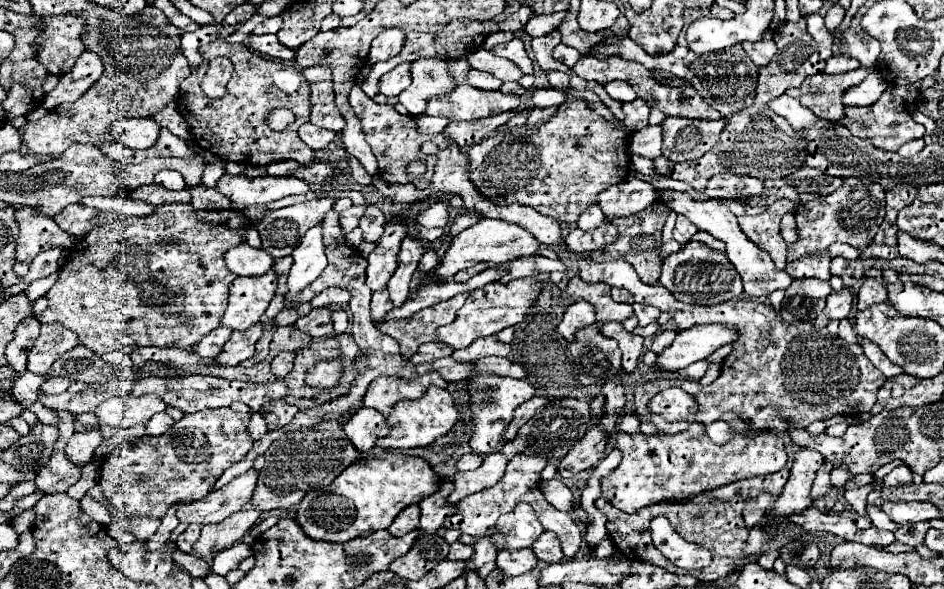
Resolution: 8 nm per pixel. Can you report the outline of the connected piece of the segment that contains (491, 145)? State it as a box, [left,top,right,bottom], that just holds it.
[468,71,632,223]

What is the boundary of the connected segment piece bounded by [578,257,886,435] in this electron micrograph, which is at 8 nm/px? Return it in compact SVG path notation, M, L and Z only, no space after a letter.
M582 257L578 261L578 275L588 283L608 283L612 287L628 289L634 295L636 303L652 305L660 311L666 311L674 319L678 331L694 327L698 323L720 323L738 331L738 339L730 343L732 353L726 357L726 363L722 363L722 371L714 383L702 387L698 381L661 378L636 387L634 403L638 419L652 421L664 433L682 433L690 425L688 421L668 423L648 411L648 401L656 395L656 391L664 391L670 385L694 395L696 403L700 405L700 415L696 417L696 421L704 427L714 423L716 419L722 419L726 413L734 413L738 417L746 417L750 427L758 431L786 433L790 427L804 429L810 423L822 421L832 415L856 417L860 413L866 413L876 403L878 389L886 383L886 377L866 359L858 343L850 345L840 337L832 337L826 329L816 329L810 321L788 325L780 317L776 317L770 305L756 303L752 299L732 299L712 307L686 305L680 303L662 285L642 283L634 273L634 267L630 267L630 263L626 261L594 263Z

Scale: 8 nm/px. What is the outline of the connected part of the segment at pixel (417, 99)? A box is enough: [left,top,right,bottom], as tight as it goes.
[398,59,456,115]

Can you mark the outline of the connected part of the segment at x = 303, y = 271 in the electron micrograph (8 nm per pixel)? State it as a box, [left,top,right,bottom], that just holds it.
[284,225,326,309]

